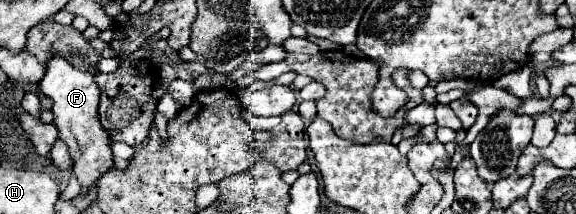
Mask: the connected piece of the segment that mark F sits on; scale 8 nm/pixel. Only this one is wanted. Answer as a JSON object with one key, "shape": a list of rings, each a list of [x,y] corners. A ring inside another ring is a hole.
{"shape":[[[56,56],[48,62],[46,74],[40,80],[40,90],[54,100],[54,106],[52,106],[54,126],[58,130],[58,138],[68,144],[68,150],[72,156],[72,172],[76,174],[82,186],[80,196],[86,196],[90,188],[96,186],[100,174],[114,168],[110,138],[98,120],[100,90],[94,82],[94,76],[88,72],[76,70],[74,66],[70,66],[70,62]]]}

